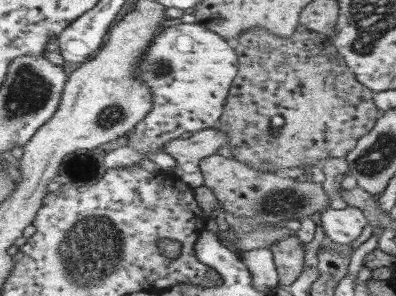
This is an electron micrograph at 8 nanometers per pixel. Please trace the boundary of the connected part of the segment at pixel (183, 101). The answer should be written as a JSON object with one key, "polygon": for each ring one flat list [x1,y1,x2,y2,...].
{"polygon":[[180,23,166,27,150,45,148,54,139,66,141,81,153,88,155,96,153,112,137,126,134,133,128,137,126,145,148,154,148,159,154,161,161,171,173,171,177,165,177,159,174,159,168,151,164,151,164,147,170,141,181,138,184,133,202,132,215,128,219,124,225,113,230,89,238,78,239,66,239,55,233,49,232,42,213,29,208,29,205,25,198,23]]}

